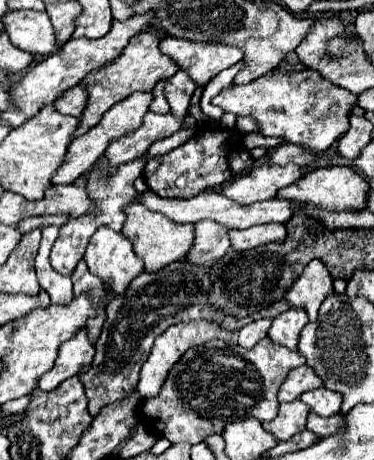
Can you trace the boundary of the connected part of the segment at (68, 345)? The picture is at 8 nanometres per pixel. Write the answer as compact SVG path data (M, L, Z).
M79 330L71 340L63 342L59 348L59 358L55 366L37 380L37 388L51 392L55 390L63 380L71 376L79 376L79 372L87 372L91 368L95 348L87 340L87 330Z

